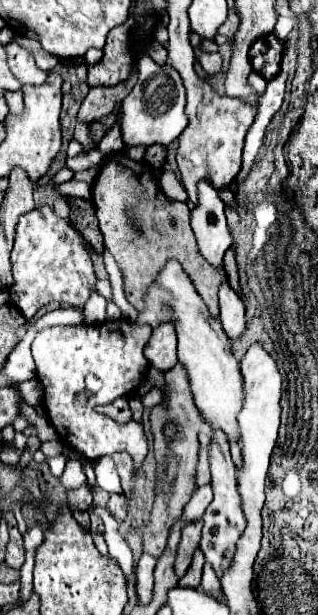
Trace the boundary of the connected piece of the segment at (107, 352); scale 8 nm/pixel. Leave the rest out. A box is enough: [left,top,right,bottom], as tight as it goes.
[31,319,151,469]

